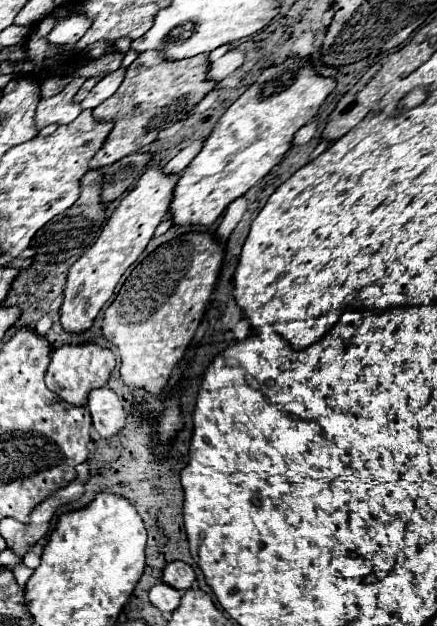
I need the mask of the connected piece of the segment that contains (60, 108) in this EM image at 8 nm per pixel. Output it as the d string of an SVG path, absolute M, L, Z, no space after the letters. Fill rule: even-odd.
M71 77L69 83L57 95L53 95L49 99L39 99L39 105L35 111L37 129L43 129L51 123L55 123L55 125L71 123L81 113L81 107L73 105L71 97L83 83L85 83L85 77Z

